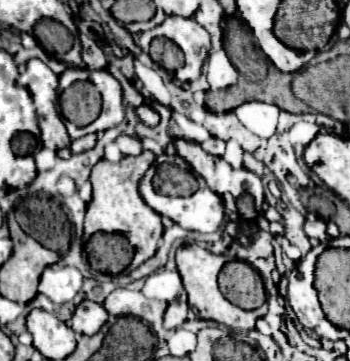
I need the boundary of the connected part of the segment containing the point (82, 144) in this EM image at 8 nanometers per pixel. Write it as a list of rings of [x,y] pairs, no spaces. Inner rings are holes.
[[[84,135],[80,139],[74,139],[70,145],[72,153],[84,153],[96,145],[96,135]]]

